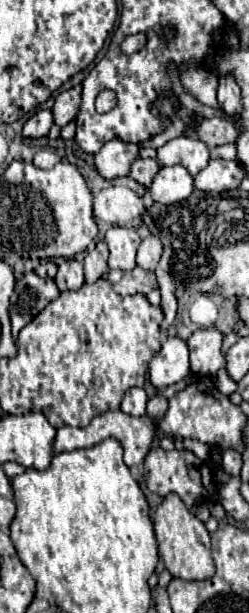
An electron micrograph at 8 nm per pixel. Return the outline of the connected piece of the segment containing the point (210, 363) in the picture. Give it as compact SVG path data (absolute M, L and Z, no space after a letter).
M216 328L196 330L186 342L190 348L190 370L198 376L216 376L224 368L222 332Z

